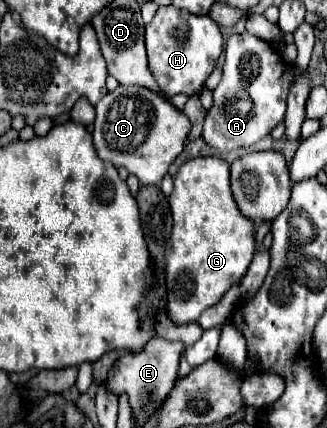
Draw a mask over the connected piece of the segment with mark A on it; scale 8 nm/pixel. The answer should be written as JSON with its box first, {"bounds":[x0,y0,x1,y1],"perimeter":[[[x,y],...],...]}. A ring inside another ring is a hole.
{"bounds":[203,32,305,152],"perimeter":[[[249,32],[233,34],[225,46],[223,78],[213,90],[213,106],[207,110],[203,124],[203,140],[219,152],[247,148],[265,138],[277,124],[283,122],[285,102],[291,84],[305,74],[299,66],[287,66],[281,54],[265,40]],[[247,98],[251,104],[223,104],[229,100]]]}

